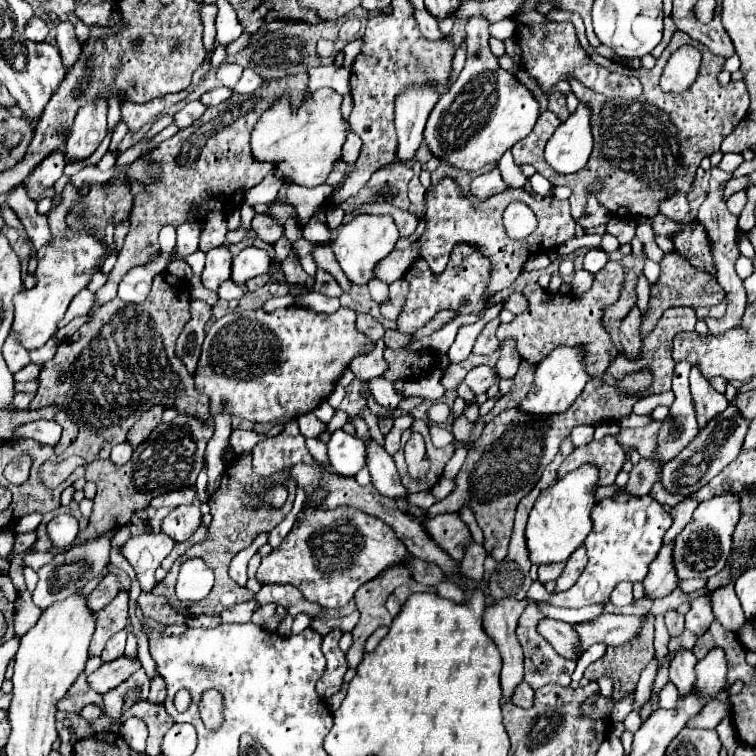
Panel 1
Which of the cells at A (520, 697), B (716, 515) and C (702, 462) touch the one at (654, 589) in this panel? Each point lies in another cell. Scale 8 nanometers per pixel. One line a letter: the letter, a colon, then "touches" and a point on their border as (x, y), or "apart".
A: apart
B: touches (672, 562)
C: apart

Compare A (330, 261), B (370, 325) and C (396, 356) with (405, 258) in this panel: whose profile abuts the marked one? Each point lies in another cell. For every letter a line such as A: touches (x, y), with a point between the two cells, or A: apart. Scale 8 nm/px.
A: apart
B: apart
C: apart

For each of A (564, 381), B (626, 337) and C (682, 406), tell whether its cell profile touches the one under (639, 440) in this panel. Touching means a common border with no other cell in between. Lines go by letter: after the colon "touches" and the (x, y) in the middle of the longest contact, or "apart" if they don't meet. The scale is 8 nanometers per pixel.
A: apart
B: apart
C: touches (657, 441)

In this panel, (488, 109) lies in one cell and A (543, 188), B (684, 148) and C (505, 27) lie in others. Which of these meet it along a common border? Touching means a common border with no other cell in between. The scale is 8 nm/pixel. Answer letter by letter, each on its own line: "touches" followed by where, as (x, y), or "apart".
A: apart
B: touches (529, 131)
C: touches (488, 31)

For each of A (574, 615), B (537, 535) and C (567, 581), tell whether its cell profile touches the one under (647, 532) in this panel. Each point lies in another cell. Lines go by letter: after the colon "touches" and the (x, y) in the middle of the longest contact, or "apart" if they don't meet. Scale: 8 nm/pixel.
A: touches (571, 607)
B: touches (592, 523)
C: touches (580, 574)

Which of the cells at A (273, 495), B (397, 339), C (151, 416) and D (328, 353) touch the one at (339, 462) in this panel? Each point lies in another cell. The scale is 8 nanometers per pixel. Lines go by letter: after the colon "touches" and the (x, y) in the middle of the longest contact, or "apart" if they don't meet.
A: apart
B: apart
C: apart
D: apart

